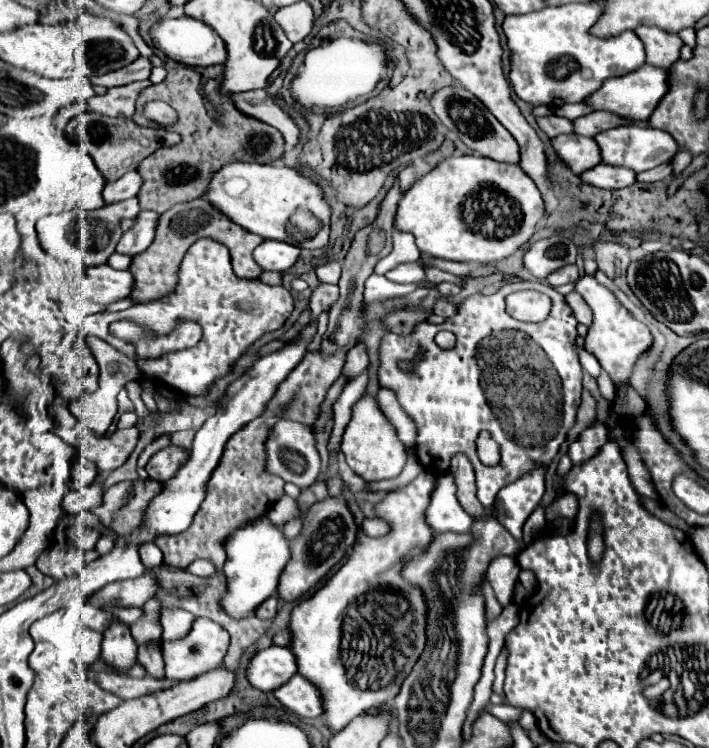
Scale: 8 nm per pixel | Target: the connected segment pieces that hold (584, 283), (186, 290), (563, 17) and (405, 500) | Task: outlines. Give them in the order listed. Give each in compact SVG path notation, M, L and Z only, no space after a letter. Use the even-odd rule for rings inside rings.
M584 274L584 276L576 282L576 290L584 296L584 300L588 302L588 306L590 306L592 312L594 312L594 324L592 324L592 328L588 330L584 348L598 358L598 362L600 362L600 364L604 366L604 370L610 374L610 378L612 378L614 384L628 382L628 376L630 376L630 370L632 370L634 360L652 344L652 334L650 334L650 330L646 328L646 324L634 320L634 318L628 314L628 310L616 300L616 296L614 296L610 290L606 290L604 286L600 286L600 284L594 280L594 276Z
M212 238L196 240L186 252L180 270L176 288L152 302L138 302L122 312L100 312L92 314L84 320L84 330L96 338L106 340L116 350L126 354L136 362L142 374L168 382L164 386L174 388L182 394L204 394L208 386L224 376L230 366L244 354L246 346L258 340L264 332L280 328L292 312L292 294L284 286L270 286L256 280L238 278L230 266L228 248ZM120 318L132 318L136 322L146 322L146 326L154 334L166 334L172 330L176 318L194 318L202 326L202 338L194 348L182 352L168 352L160 358L138 358L134 346L130 342L122 342L120 338L108 332L110 322Z
M564 4L558 7L548 7L537 12L524 15L506 16L502 28L508 38L510 48L510 82L514 92L528 104L546 104L550 108L558 108L566 102L582 102L600 84L610 76L624 76L638 70L644 64L644 46L640 38L632 30L626 30L622 36L614 38L596 38L588 34L588 28L598 20L602 12L600 4Z
M422 470L406 488L388 492L388 496L374 506L376 518L388 522L390 532L378 538L358 536L348 562L310 598L292 608L290 614L290 650L296 658L298 674L312 682L322 698L322 716L330 732L340 732L352 718L362 714L374 704L390 704L400 692L400 686L412 666L416 664L420 650L424 650L424 600L416 588L412 588L402 576L400 568L428 544L432 530L426 524L426 508L434 490L436 476Z

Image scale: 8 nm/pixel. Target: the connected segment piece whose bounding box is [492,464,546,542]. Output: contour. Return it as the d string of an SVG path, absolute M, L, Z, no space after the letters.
M538 464L516 482L504 486L496 496L492 512L518 542L522 542L522 526L526 518L544 496L544 476L546 466Z

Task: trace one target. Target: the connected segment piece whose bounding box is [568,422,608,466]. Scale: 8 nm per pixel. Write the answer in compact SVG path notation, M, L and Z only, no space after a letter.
M596 422L592 428L584 430L576 442L570 444L568 456L574 466L594 458L600 448L608 442L608 426L604 422Z

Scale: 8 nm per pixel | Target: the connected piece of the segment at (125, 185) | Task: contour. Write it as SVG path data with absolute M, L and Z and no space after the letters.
M126 172L120 180L112 182L112 184L106 184L104 192L102 192L102 198L106 204L112 204L112 202L118 202L118 200L126 200L126 198L134 198L138 194L142 186L142 178L138 172Z

